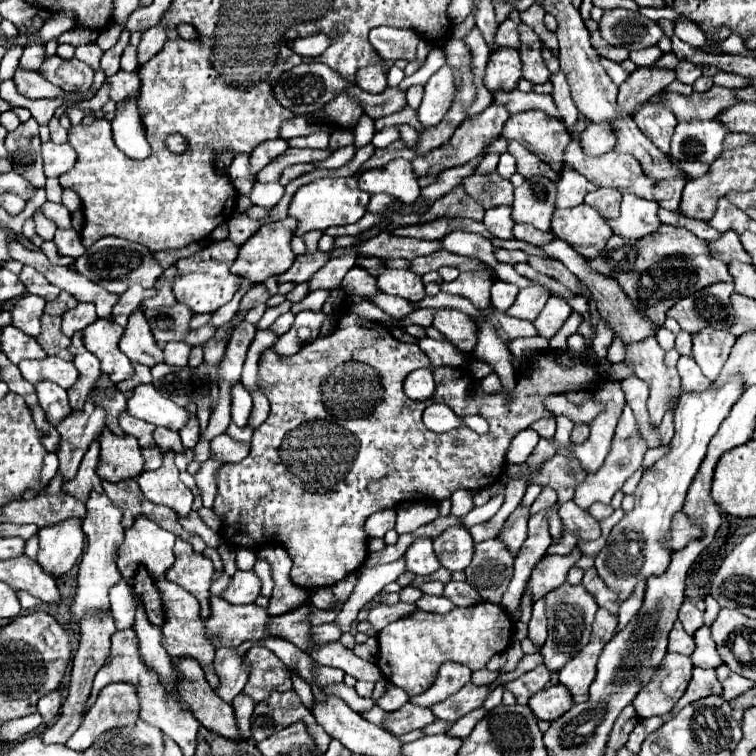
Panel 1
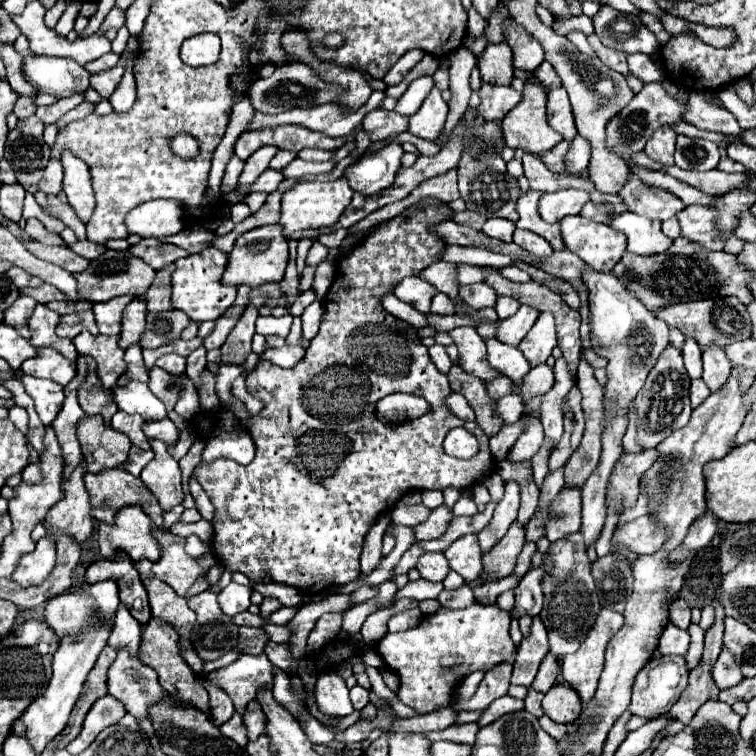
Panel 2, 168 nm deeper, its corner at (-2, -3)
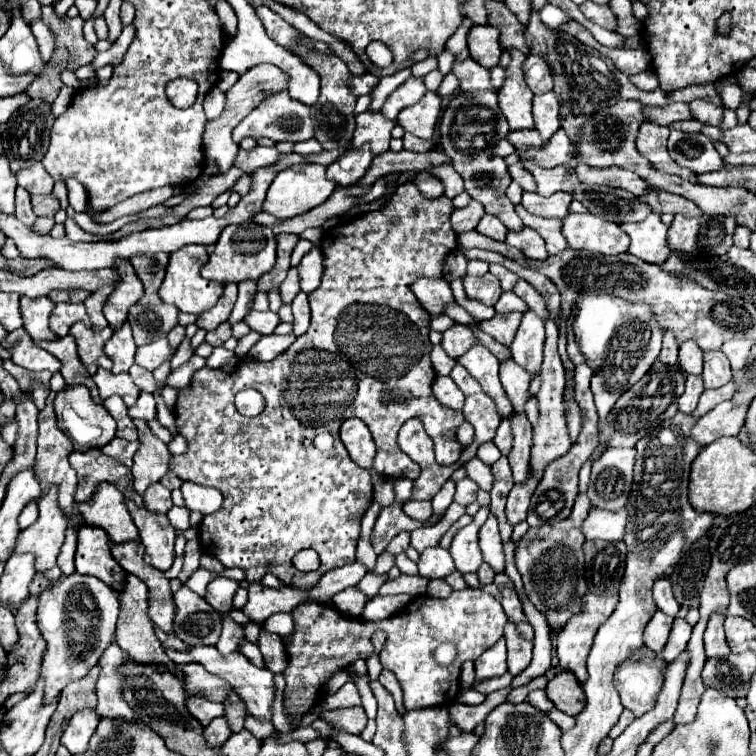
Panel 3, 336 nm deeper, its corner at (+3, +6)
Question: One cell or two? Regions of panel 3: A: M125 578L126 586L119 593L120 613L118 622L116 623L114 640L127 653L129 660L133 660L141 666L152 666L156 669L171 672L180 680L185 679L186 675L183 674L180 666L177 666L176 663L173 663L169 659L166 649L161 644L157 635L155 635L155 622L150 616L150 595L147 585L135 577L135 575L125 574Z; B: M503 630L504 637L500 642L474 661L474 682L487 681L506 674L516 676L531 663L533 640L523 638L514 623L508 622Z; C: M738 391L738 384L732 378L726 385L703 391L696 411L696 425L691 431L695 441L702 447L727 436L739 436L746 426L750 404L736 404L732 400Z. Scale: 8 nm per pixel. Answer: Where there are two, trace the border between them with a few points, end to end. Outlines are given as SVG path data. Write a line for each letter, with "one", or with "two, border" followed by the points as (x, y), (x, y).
A: one
B: two, border (503, 637), (505, 640), (506, 668), (508, 673)
C: two, border (731, 399), (728, 398), (719, 402), (697, 419)

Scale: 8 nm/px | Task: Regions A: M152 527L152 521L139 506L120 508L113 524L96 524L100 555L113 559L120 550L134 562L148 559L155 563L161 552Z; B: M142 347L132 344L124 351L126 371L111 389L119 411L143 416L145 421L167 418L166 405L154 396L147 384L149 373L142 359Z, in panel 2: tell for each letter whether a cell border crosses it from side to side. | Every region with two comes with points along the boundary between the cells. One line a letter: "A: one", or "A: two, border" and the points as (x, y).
A: one
B: two, border (146, 383), (131, 379), (126, 383), (117, 385)

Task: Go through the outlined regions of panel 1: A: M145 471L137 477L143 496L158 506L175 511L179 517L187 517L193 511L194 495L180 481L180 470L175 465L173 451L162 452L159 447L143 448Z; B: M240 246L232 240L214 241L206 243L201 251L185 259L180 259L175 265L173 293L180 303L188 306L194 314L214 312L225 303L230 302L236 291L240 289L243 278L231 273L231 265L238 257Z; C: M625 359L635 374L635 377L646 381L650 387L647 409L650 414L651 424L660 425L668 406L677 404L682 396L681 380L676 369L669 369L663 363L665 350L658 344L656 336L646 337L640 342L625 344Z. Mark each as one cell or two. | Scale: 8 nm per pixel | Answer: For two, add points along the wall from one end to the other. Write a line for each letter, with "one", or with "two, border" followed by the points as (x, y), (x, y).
A: two, border (163, 452), (161, 465), (155, 469), (145, 470)
B: one
C: one

